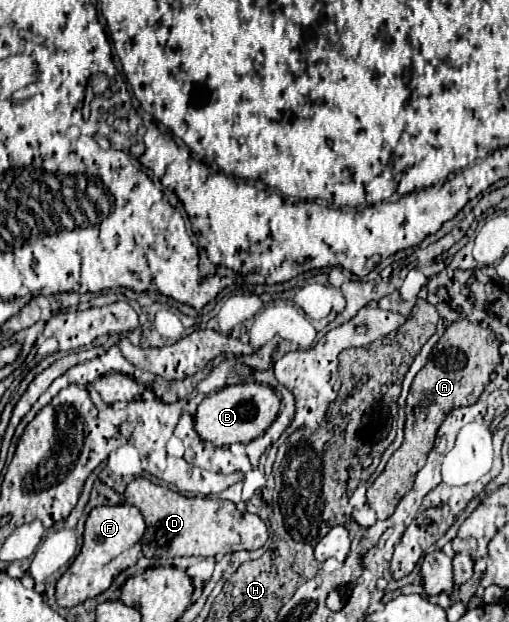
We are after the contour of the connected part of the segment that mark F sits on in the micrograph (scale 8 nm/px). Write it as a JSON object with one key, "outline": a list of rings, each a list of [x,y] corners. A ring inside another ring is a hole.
{"outline":[[[131,504],[99,506],[91,510],[85,524],[83,548],[69,566],[69,570],[57,582],[57,604],[77,606],[87,598],[95,598],[101,592],[105,592],[119,572],[137,564],[143,532],[145,532],[143,516]]]}

